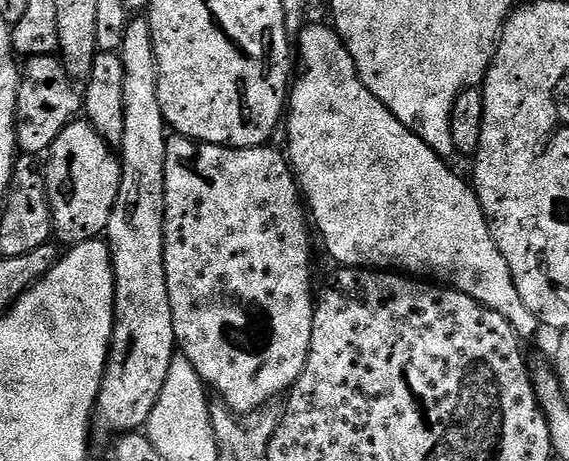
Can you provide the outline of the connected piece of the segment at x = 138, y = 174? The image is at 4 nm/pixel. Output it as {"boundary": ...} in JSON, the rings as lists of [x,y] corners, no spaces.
{"boundary":[[[130,17],[127,36],[123,36],[119,53],[123,60],[123,140],[119,147],[121,179],[119,196],[115,196],[115,208],[105,229],[109,252],[113,255],[115,280],[113,335],[95,407],[96,425],[98,422],[113,436],[140,431],[148,423],[179,350],[165,275],[165,165],[169,138],[163,108],[159,104],[159,72],[148,17]]]}

